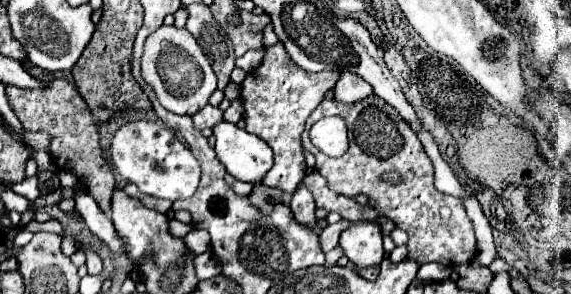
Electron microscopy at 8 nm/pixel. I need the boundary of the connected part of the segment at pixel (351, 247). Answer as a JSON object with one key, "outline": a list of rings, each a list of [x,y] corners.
{"outline":[[[357,220],[357,222],[349,222],[349,228],[341,232],[339,246],[357,268],[365,268],[365,266],[381,264],[385,254],[381,240],[383,234],[377,222]]]}

